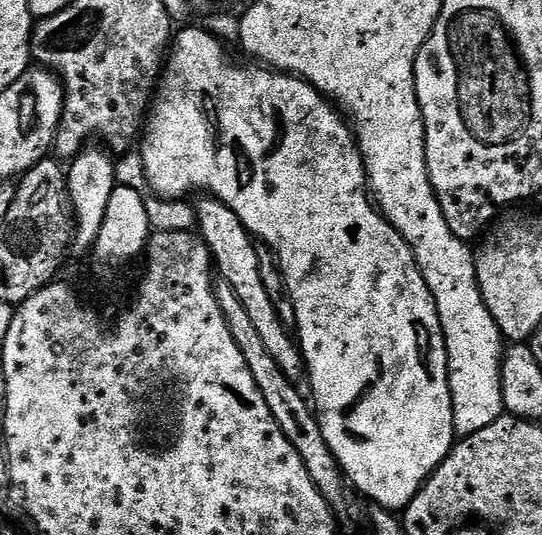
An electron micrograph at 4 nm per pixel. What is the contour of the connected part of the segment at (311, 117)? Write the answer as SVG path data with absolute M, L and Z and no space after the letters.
M207 29L204 30L184 30L181 34L179 31L171 43L162 77L154 91L154 101L146 115L142 141L138 146L147 189L152 189L151 193L160 199L183 199L188 196L184 194L190 193L191 190L204 190L200 192L207 192L211 197L225 202L234 212L234 216L242 220L253 239L260 241L261 238L264 241L261 243L275 254L284 277L287 297L291 298L294 304L294 330L298 335L300 351L304 353L307 381L312 381L310 398L322 428L322 436L343 470L345 479L351 485L353 482L370 501L376 502L372 504L377 507L389 512L403 511L424 485L424 481L444 463L444 458L452 451L454 439L457 437L448 383L448 353L434 296L414 260L410 244L406 244L404 237L384 219L384 215L370 201L370 194L366 189L368 174L364 171L364 161L356 144L356 135L353 127L342 117L341 111L303 78L294 78L291 74L281 74L256 64L235 66L224 55L224 46L220 43L223 41Z

